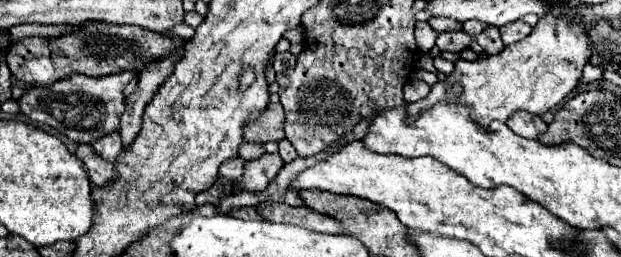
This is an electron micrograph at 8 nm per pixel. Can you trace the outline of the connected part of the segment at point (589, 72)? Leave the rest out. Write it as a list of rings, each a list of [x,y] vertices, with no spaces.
[[[588,63],[584,67],[584,75],[580,79],[580,85],[588,85],[588,83],[594,83],[602,77],[602,73],[605,73],[605,69],[600,69],[600,67],[594,67],[594,65]]]

